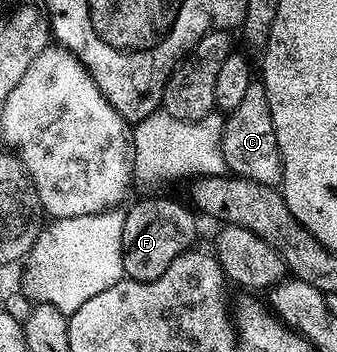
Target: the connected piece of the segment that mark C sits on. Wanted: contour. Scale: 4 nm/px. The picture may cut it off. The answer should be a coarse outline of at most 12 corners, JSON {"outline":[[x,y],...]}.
{"outline":[[264,82],[224,119],[236,177],[280,187],[281,153]]}

